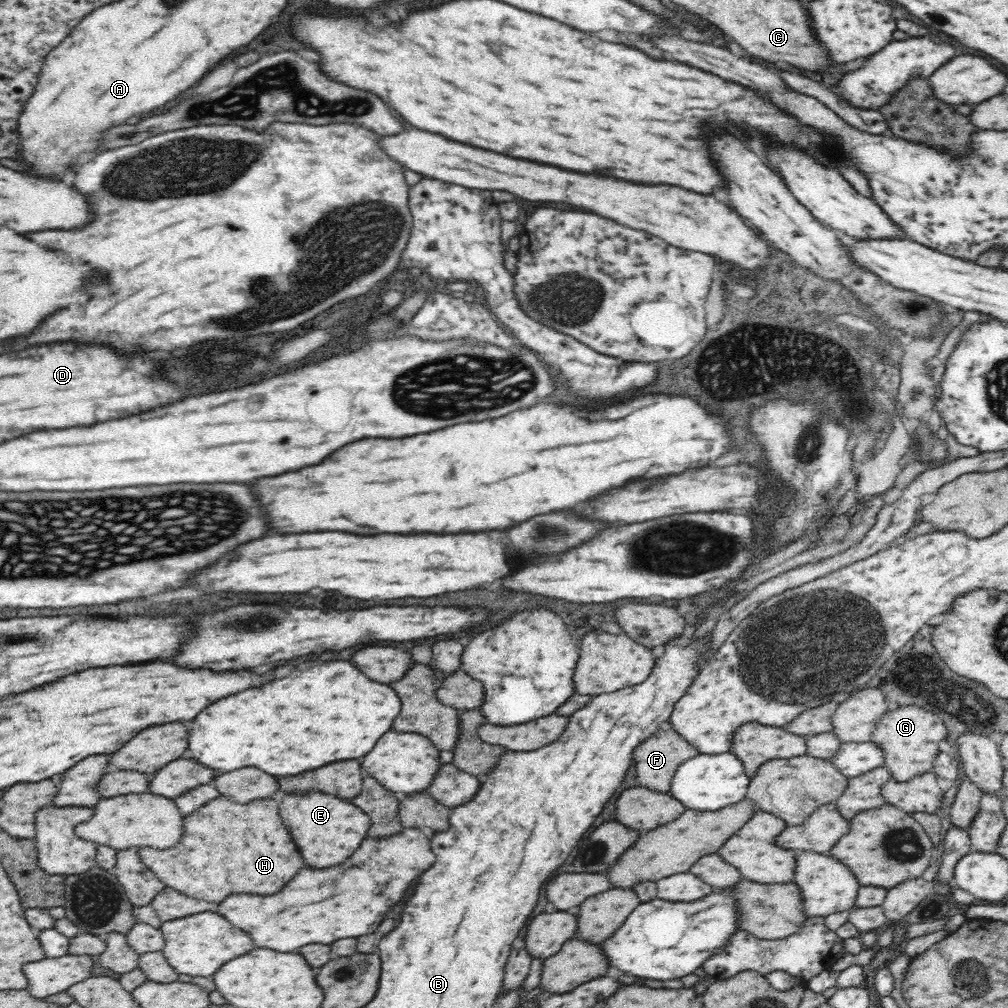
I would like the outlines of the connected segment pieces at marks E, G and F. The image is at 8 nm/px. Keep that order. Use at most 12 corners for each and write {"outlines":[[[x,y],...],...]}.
{"outlines":[[[322,792],[286,794],[280,816],[306,864],[336,866],[371,818]],[[897,706],[871,741],[892,779],[932,770],[948,733],[940,716]],[[673,728],[635,748],[640,787],[669,792],[700,753]]]}

